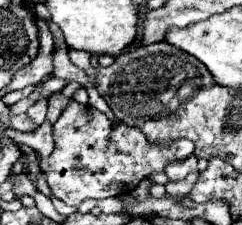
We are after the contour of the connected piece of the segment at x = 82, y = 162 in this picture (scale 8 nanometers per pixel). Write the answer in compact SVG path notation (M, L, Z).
M72 101L54 123L54 141L56 147L52 155L40 159L40 169L52 189L52 195L72 207L78 207L88 197L106 199L130 193L150 173L162 171L166 163L184 159L194 151L194 143L190 139L180 139L162 147L150 145L140 129L124 123L112 127L104 113L76 101Z

